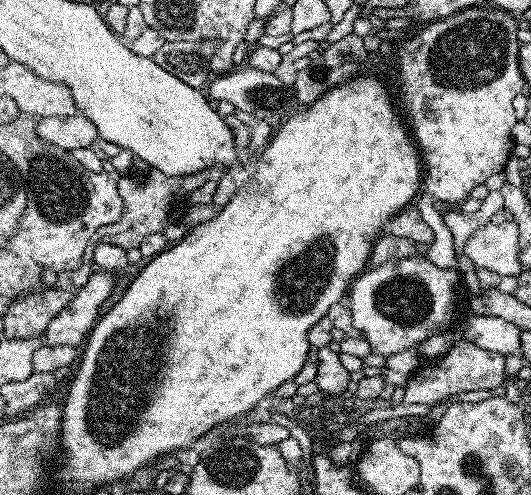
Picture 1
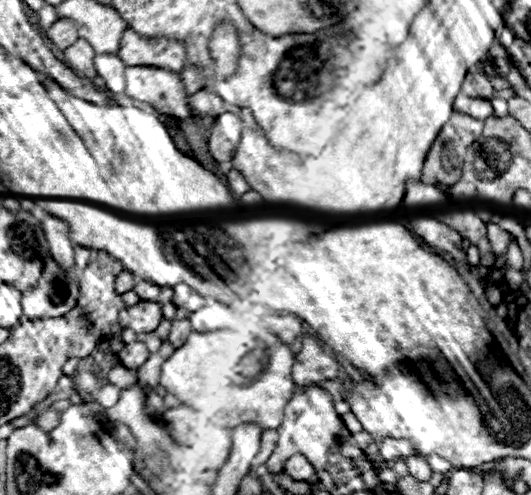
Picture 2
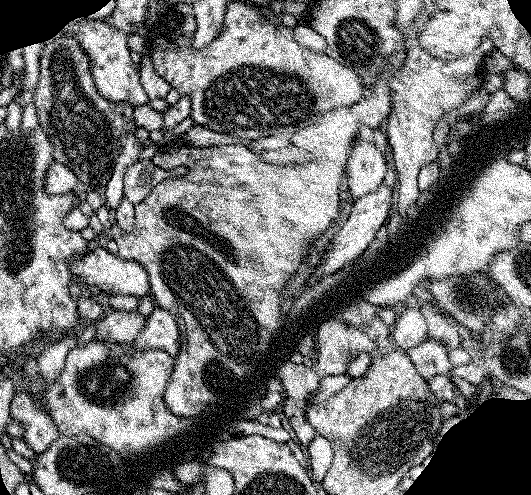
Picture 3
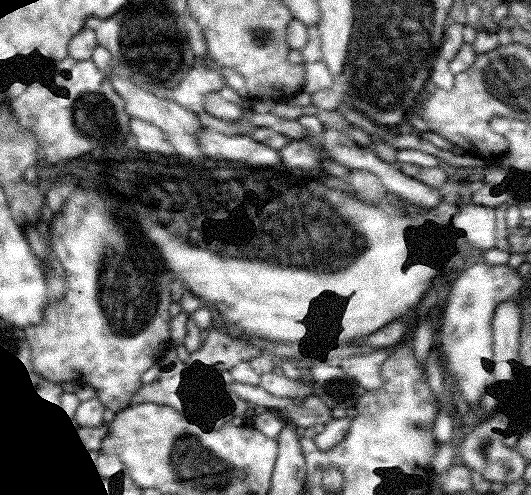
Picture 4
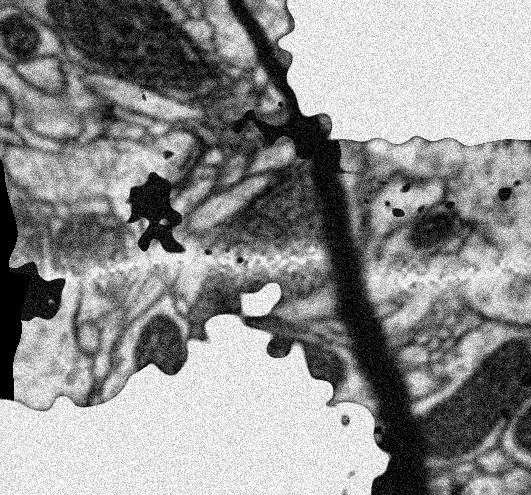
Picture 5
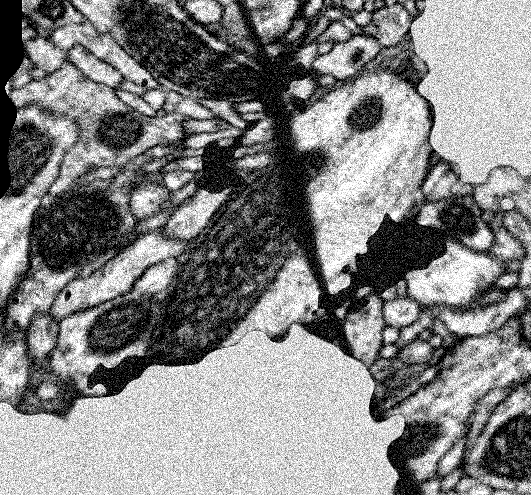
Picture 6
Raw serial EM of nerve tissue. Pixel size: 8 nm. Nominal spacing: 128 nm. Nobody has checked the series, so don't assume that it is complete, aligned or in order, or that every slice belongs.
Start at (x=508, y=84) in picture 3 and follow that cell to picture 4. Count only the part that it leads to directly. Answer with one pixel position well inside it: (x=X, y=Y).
(x=82, y=46)

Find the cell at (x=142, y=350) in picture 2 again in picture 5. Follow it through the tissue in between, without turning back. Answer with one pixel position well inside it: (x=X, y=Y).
(x=412, y=354)

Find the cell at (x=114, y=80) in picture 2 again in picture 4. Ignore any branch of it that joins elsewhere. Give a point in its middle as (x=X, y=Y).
(x=149, y=138)

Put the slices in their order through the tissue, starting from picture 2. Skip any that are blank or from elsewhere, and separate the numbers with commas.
2, 1, 6, 4, 5, 3

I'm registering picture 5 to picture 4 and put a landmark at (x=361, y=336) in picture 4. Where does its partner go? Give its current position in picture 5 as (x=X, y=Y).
(x=357, y=200)

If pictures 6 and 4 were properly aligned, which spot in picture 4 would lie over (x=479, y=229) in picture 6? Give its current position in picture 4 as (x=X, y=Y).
(x=337, y=402)

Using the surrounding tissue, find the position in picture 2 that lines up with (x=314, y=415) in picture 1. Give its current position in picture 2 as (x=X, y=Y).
(x=100, y=315)

